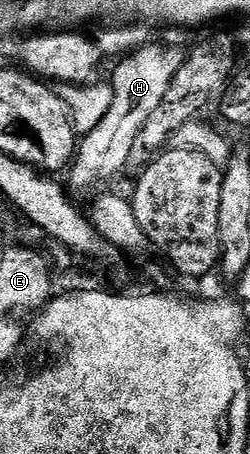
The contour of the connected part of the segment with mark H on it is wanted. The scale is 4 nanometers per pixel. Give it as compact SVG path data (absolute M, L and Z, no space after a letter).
M146 43L117 64L121 65L117 67L116 74L110 77L113 87L110 109L102 121L79 142L74 164L70 169L73 190L76 188L80 193L88 193L95 185L100 185L127 170L127 159L133 150L134 139L143 130L146 119L157 110L158 103L165 98L181 62L181 58L176 58L168 48L156 43Z

